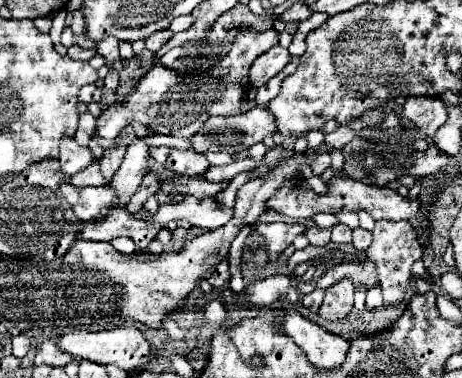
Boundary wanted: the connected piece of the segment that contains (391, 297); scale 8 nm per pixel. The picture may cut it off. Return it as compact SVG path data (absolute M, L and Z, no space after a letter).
M377 221L375 223L373 243L367 249L367 257L369 257L369 261L373 261L373 265L377 269L377 277L379 277L379 285L383 289L385 305L399 303L403 299L403 293L405 293L409 279L411 279L411 267L415 261L419 261L423 257L423 251L425 249L419 245L419 235L409 221L399 221L399 223Z

